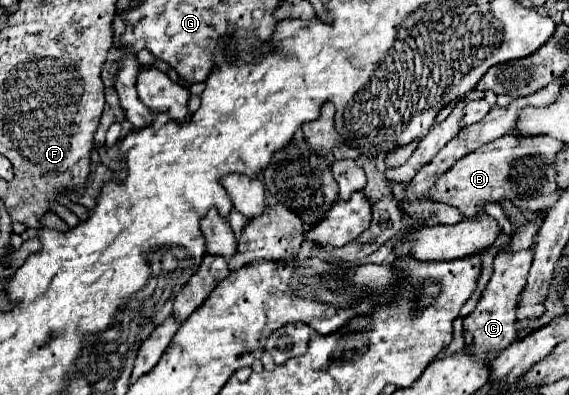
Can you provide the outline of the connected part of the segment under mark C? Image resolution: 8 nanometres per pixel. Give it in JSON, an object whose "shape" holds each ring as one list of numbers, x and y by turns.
{"shape":[[502,249,495,257,495,271,483,291,481,301,477,303,475,311,463,319,465,343,473,343,477,353,487,353,487,357,491,357,491,353,503,351,513,339,517,339,517,327,515,327,517,297,525,287,531,261,533,261,533,249,525,251]]}

